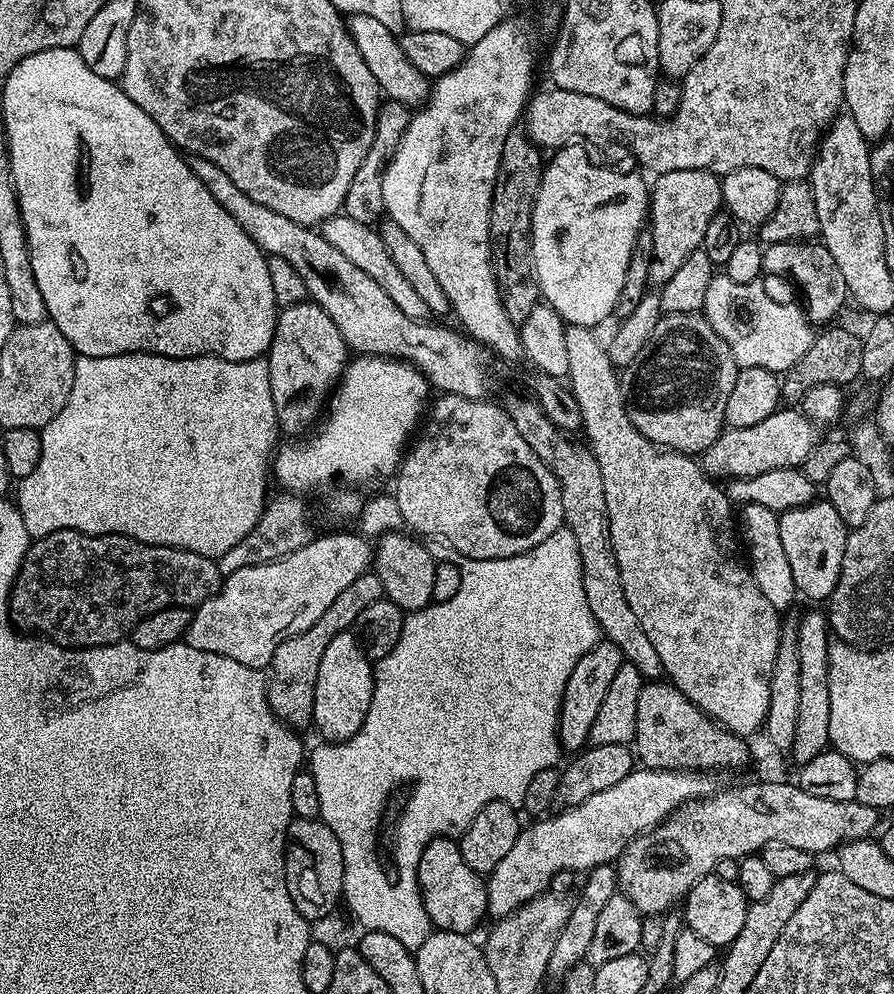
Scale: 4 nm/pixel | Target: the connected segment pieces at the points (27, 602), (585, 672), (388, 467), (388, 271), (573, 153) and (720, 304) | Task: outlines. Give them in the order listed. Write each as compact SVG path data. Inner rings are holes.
M58 530L45 536L33 539L26 550L26 558L22 558L22 566L16 575L16 581L12 587L12 597L9 599L8 611L11 612L11 619L17 629L28 634L35 634L43 639L52 640L55 644L60 644L64 648L97 648L100 644L121 643L131 633L132 628L142 618L150 614L158 614L158 610L167 608L191 608L195 609L206 598L210 598L220 588L222 575L219 572L217 561L211 556L194 554L190 550L181 548L167 548L166 546L153 546L143 544L129 536L115 536L106 534L105 536L91 536L85 532L75 532L74 530Z
M600 639L582 658L578 658L578 666L574 666L574 674L570 674L570 682L566 682L566 690L560 703L560 717L556 733L560 739L561 749L565 753L576 754L588 744L590 726L594 726L594 717L602 707L606 698L606 690L610 690L610 682L614 674L618 674L618 666L626 663L622 650L614 646L614 642Z
M362 355L349 359L340 383L327 401L320 429L313 436L288 442L292 444L281 443L275 449L270 465L275 483L277 480L285 492L307 494L339 476L348 486L372 484L383 476L395 477L406 445L425 415L428 392L430 385L425 376L403 360Z
M337 214L319 225L318 231L321 236L326 238L326 242L330 242L330 246L335 246L345 258L350 258L350 262L354 262L354 266L358 266L358 270L370 274L370 278L374 278L374 282L378 282L378 286L382 286L382 290L386 290L386 294L390 294L394 306L398 306L398 310L402 310L402 314L406 314L406 318L429 319L430 313L426 302L422 302L422 298L415 292L414 286L410 286L410 282L406 282L402 270L398 270L398 266L394 266L394 258L390 258L390 250L386 250L379 231L373 225L363 224L349 216Z
M577 142L557 148L544 165L532 215L532 268L536 271L543 303L556 311L565 325L595 329L596 324L616 311L622 282L626 282L626 266L630 266L630 254L650 216L650 188L647 183L644 185L645 177L639 171L615 172L592 164L583 147L587 148Z
M723 274L713 275L710 286L706 290L706 302L702 314L714 326L718 338L730 346L730 354L734 354L740 368L761 368L777 374L785 374L810 349L817 333L814 325L808 319L803 307L796 304L779 304L766 289L763 283L743 284L734 282L734 278Z

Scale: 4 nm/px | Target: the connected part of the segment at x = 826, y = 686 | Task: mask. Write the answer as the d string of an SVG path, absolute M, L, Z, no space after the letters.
M823 611L808 612L804 617L796 620L796 645L798 646L798 726L794 729L791 759L797 760L797 765L810 762L810 758L818 758L830 744L830 678L828 677L828 646L830 643L830 629L827 615Z

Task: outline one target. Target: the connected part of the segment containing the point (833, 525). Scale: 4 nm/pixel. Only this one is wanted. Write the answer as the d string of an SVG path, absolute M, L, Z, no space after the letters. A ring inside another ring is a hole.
M817 498L811 504L779 513L779 537L790 564L796 592L808 600L827 601L834 586L838 586L838 574L842 570L842 554L846 554L846 538L849 528L842 522L838 510L826 498Z

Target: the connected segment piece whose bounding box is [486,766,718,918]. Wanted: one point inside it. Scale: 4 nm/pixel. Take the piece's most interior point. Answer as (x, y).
(596, 831)

